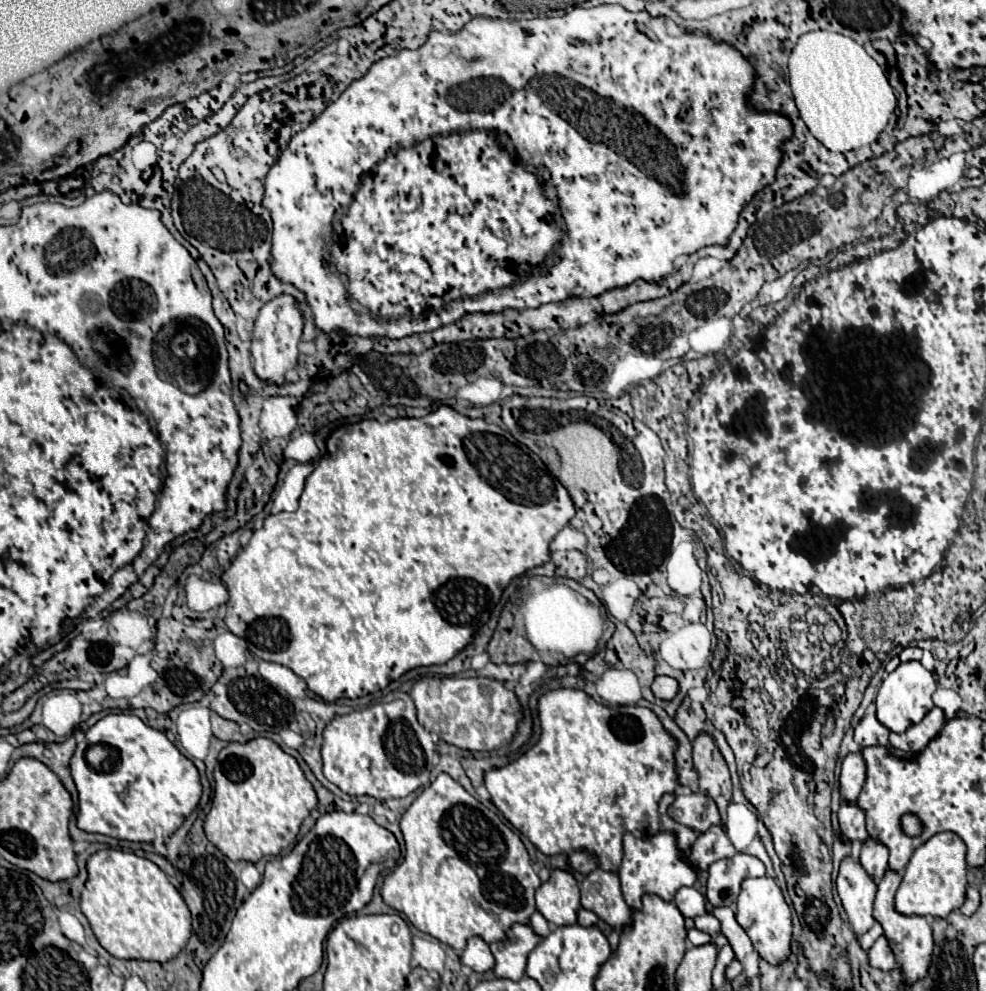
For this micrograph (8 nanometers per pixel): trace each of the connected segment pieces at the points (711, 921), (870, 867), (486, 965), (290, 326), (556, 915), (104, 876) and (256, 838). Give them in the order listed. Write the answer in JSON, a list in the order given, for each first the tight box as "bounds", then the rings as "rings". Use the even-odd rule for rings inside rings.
[{"bounds":[695,915,719,935],"rings":[[[703,915],[703,917],[695,917],[695,927],[699,931],[707,931],[709,935],[715,935],[719,933],[719,921],[713,917],[713,915]]]},{"bounds":[859,839,889,883],"rings":[[[867,839],[867,843],[863,843],[859,863],[867,871],[867,875],[871,875],[871,879],[875,883],[879,883],[879,879],[883,879],[883,875],[887,871],[887,859],[889,859],[889,851],[885,845],[881,845],[875,839]]]},{"bounds":[461,937,495,973],"rings":[[[471,937],[465,951],[461,953],[461,963],[471,967],[475,973],[487,973],[493,969],[495,959],[489,951],[489,945],[481,937]]]},{"bounds":[251,295,303,385],"rings":[[[279,295],[261,307],[259,317],[255,319],[251,339],[253,369],[255,375],[259,375],[259,379],[273,385],[285,383],[285,373],[297,367],[297,355],[299,355],[297,345],[301,341],[301,329],[303,329],[303,315],[295,307],[295,299],[291,295]]]},{"bounds":[535,869,579,927],"rings":[[[557,869],[551,873],[549,881],[539,887],[535,893],[537,911],[553,925],[563,927],[577,923],[579,903],[579,885],[571,871]]]},{"bounds":[81,849,191,963],"rings":[[[103,849],[87,861],[89,879],[81,895],[81,911],[101,943],[117,959],[167,963],[191,937],[191,911],[167,875],[149,859],[117,849]]]},{"bounds":[205,737,317,863],"rings":[[[257,737],[245,745],[229,743],[219,753],[215,765],[215,797],[213,807],[205,819],[205,835],[229,859],[257,863],[261,857],[279,855],[285,851],[297,839],[301,821],[311,813],[315,805],[317,795],[313,785],[305,779],[297,759],[287,755],[277,743],[263,737]]]}]

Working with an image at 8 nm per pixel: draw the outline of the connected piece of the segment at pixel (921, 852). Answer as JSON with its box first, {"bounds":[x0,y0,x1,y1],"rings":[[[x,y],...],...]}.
{"bounds":[895,833,967,919],"rings":[[[939,833],[925,841],[909,859],[901,885],[895,893],[895,911],[901,915],[921,915],[921,917],[941,917],[945,919],[953,909],[961,907],[965,901],[967,887],[967,863],[965,863],[965,843],[955,833]]]}

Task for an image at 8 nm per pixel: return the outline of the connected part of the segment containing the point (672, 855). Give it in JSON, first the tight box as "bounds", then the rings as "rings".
{"bounds":[619,833,697,911],"rings":[[[625,833],[623,851],[625,855],[619,867],[621,891],[627,905],[635,911],[641,907],[641,897],[647,893],[659,895],[663,901],[673,901],[677,889],[695,883],[697,871],[691,867],[687,857],[681,857],[673,833],[657,833],[651,839],[635,839],[631,833]]]}

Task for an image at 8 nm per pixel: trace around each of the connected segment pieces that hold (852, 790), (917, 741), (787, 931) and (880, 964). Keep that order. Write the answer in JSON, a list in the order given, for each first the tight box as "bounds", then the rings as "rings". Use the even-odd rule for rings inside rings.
[{"bounds":[839,753,865,803],"rings":[[[859,753],[847,755],[841,765],[841,775],[839,775],[839,791],[843,801],[855,803],[859,797],[859,791],[863,789],[865,783],[865,761],[861,759]]]},{"bounds":[889,707,945,753],"rings":[[[933,707],[923,721],[911,725],[907,731],[903,733],[891,733],[889,735],[889,743],[899,749],[899,751],[913,751],[919,753],[921,749],[927,747],[927,743],[931,739],[935,739],[939,735],[939,731],[945,725],[945,715],[939,707]]]},{"bounds":[737,877,791,965],"rings":[[[759,877],[759,879],[745,879],[743,891],[737,899],[737,923],[745,929],[749,935],[753,949],[761,959],[765,959],[769,965],[781,965],[791,955],[791,911],[789,905],[783,899],[781,889],[777,887],[775,879],[771,877]]]},{"bounds":[869,937,895,971],"rings":[[[879,937],[875,945],[869,951],[869,963],[871,967],[877,967],[881,971],[891,971],[895,967],[895,957],[891,953],[891,947],[885,937]]]}]

